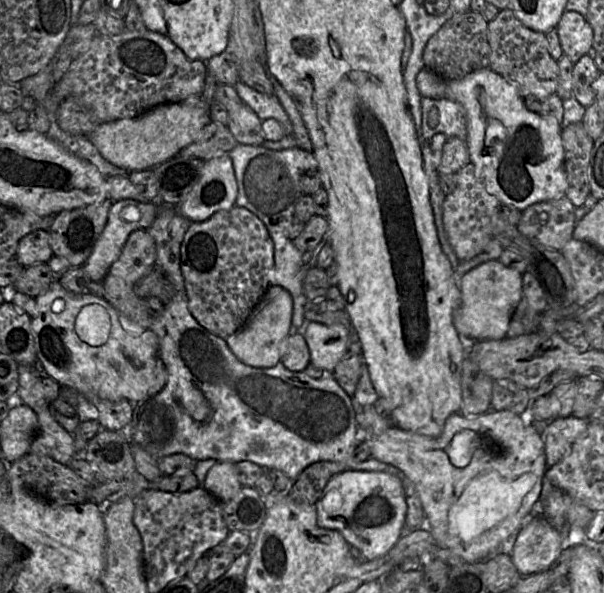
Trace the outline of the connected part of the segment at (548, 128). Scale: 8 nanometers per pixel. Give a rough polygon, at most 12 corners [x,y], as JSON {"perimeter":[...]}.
{"perimeter":[[488,67],[423,97],[467,117],[486,191],[523,212],[566,195],[562,125]]}

